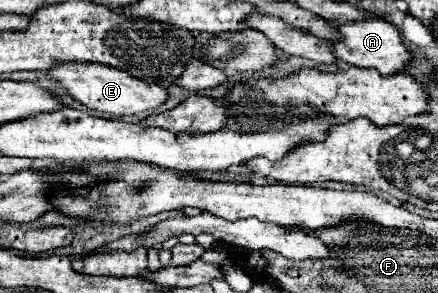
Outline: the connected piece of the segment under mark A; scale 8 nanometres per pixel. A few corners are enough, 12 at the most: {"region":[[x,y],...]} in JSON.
{"region":[[383,18],[337,24],[337,60],[399,72],[411,58]]}

